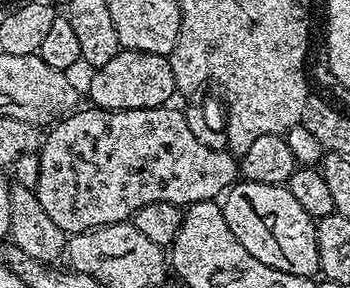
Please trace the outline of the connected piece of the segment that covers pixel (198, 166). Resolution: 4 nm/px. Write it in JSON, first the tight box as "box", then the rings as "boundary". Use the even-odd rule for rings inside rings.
{"box":[33,104,239,236],"boundary":[[[167,104],[147,110],[78,108],[49,127],[37,151],[40,180],[33,192],[57,228],[73,236],[98,226],[130,222],[144,204],[167,202],[185,208],[194,202],[213,202],[239,181],[239,159],[229,149],[213,150],[200,144],[188,129],[185,113],[172,107]]]}

